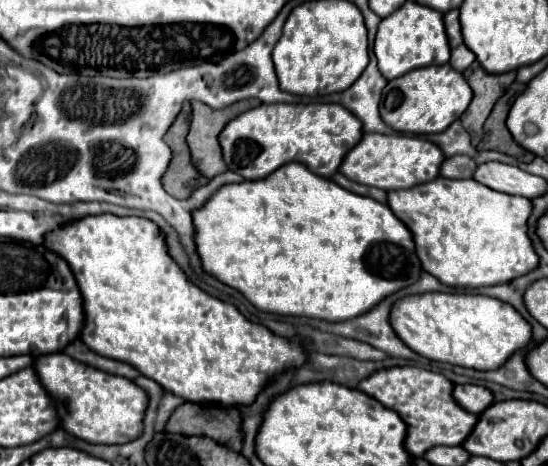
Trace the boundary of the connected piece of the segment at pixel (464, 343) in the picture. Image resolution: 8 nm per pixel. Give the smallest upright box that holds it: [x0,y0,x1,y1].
[389,293,531,371]

